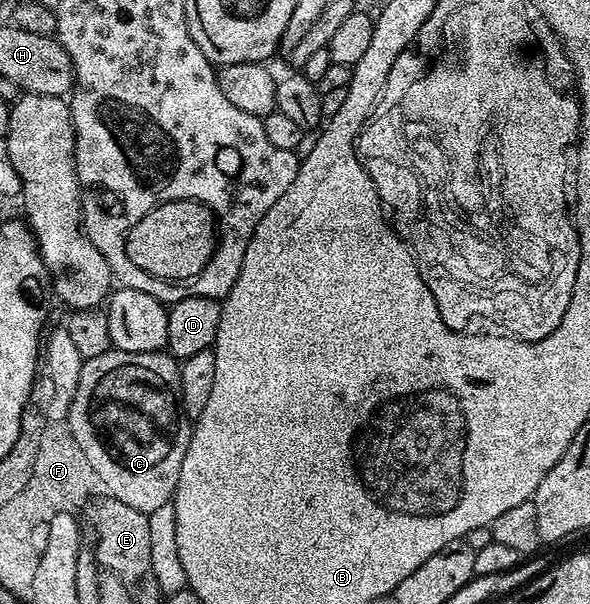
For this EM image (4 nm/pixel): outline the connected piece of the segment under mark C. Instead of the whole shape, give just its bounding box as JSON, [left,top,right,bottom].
[65,348,193,514]

